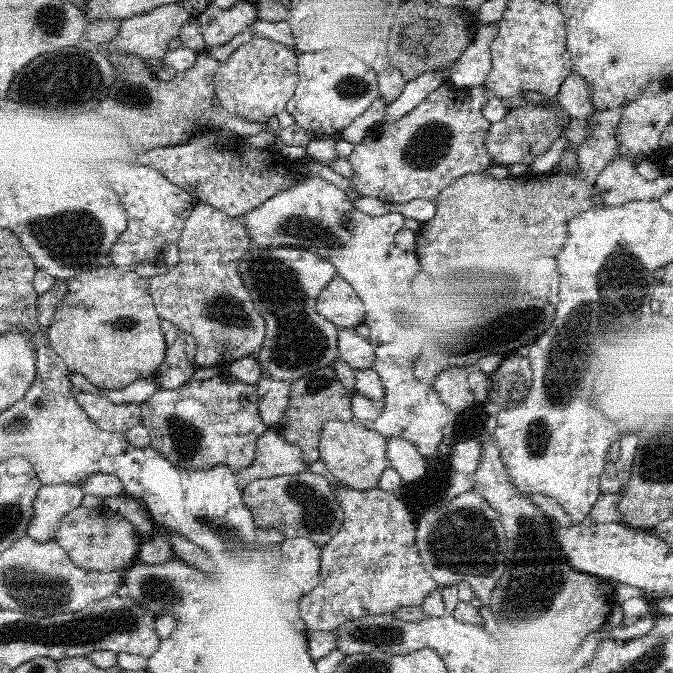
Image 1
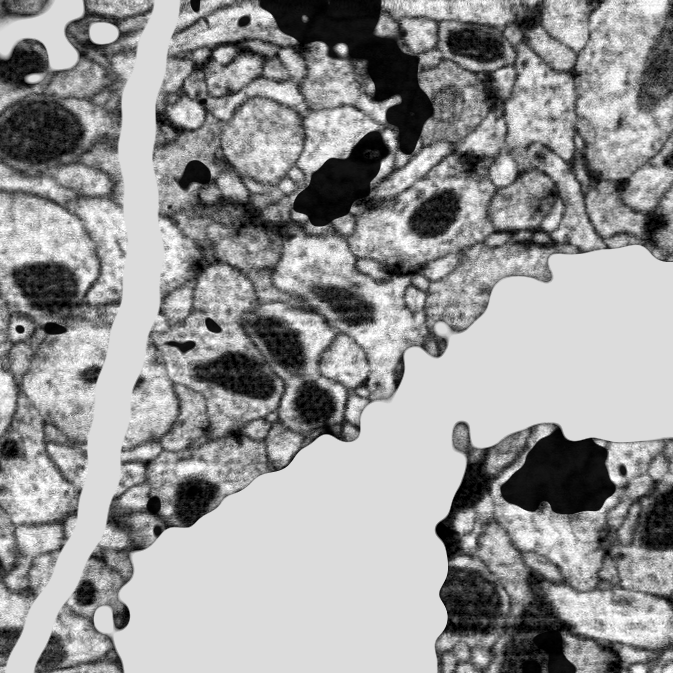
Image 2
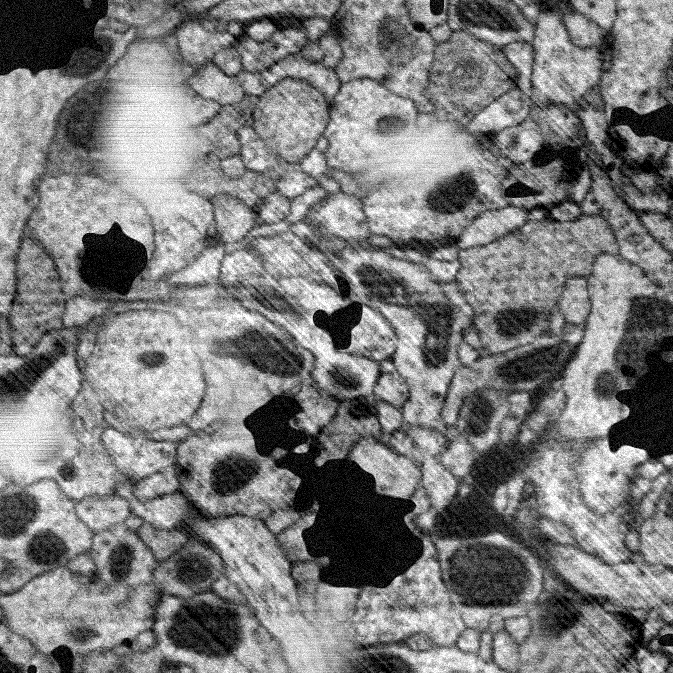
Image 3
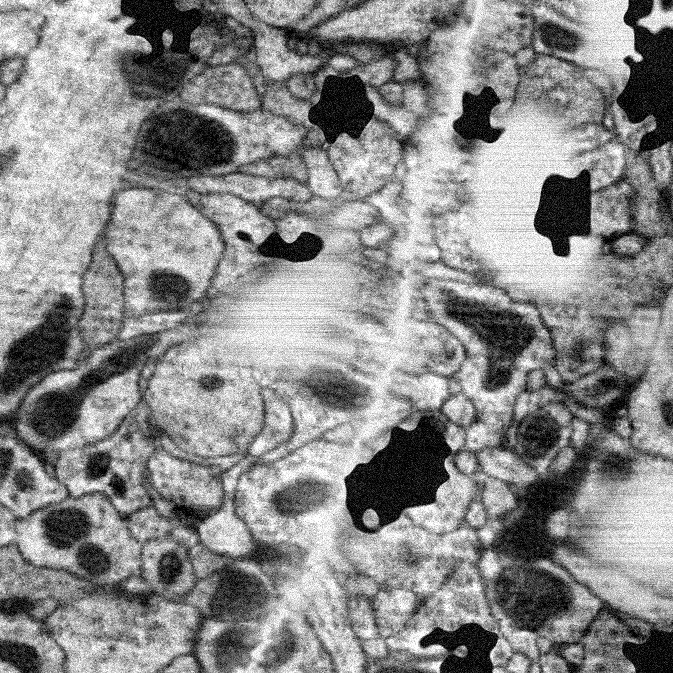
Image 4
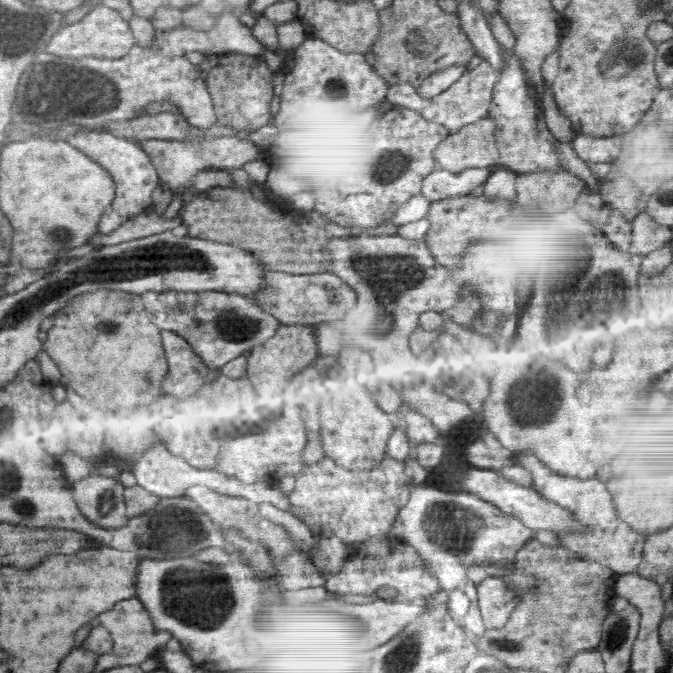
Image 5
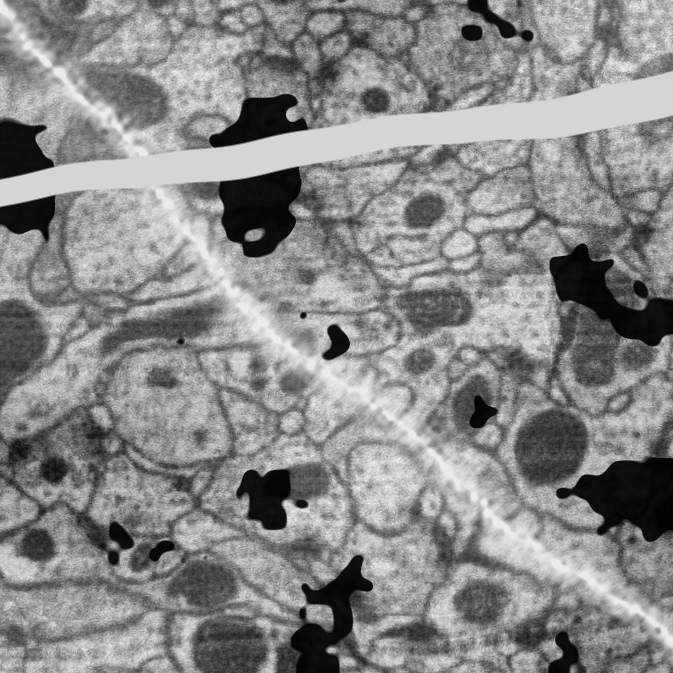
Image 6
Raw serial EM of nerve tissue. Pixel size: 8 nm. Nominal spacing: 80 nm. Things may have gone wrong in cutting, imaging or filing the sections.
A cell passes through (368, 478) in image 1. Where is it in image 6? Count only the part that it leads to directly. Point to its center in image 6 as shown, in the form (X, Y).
(386, 489)

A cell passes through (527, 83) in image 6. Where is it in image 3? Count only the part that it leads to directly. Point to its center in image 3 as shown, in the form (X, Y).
(518, 145)

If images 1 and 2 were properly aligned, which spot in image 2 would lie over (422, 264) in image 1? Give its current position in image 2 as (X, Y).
(425, 325)

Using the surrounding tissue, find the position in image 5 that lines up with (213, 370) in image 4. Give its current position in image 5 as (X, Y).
(109, 316)

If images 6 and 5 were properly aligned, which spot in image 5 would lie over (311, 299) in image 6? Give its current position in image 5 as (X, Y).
(272, 260)

